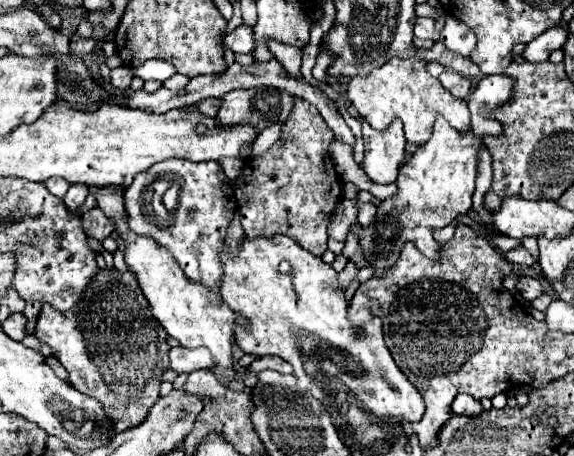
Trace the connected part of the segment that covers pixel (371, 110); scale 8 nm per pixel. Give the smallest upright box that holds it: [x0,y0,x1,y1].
[347,58,469,144]

